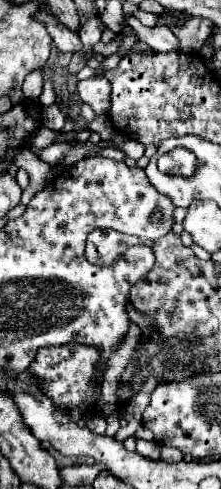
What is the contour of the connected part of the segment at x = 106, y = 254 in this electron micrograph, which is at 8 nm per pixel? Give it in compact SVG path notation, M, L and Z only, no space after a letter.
M97 229L89 235L87 239L87 249L85 249L85 257L89 259L89 263L95 265L109 265L115 261L115 257L123 255L125 249L139 245L139 237L131 237L131 235L121 235L113 229Z

